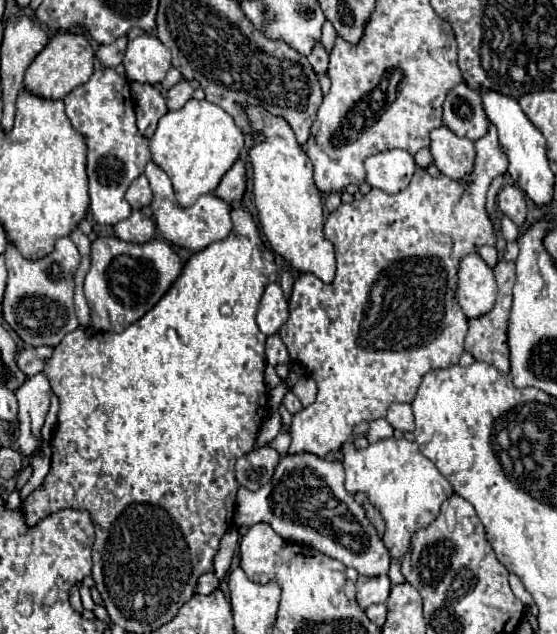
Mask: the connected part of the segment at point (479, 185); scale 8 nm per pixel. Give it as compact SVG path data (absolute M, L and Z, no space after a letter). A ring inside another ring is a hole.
M490 126L488 134L480 140L476 140L476 160L474 160L474 168L470 174L466 174L464 182L456 182L452 178L446 178L444 174L440 176L430 176L424 168L418 168L410 180L410 184L400 190L398 194L386 194L378 188L372 188L366 196L350 202L350 204L340 204L340 208L336 212L332 212L326 222L324 222L324 234L326 238L334 244L334 252L336 252L336 276L330 284L324 284L320 278L314 278L314 274L298 274L298 278L292 284L292 294L290 294L290 318L286 320L286 324L280 328L280 338L284 340L290 356L292 352L296 352L296 360L298 364L302 364L304 372L314 378L314 382L318 382L318 396L316 402L310 404L306 410L300 410L298 414L294 414L292 418L292 446L288 450L288 454L302 454L302 452L310 452L316 454L320 458L324 458L328 452L338 450L352 434L352 428L360 422L372 422L378 418L386 416L386 410L390 404L394 402L412 402L416 396L416 390L422 382L422 376L438 370L438 368L448 368L452 364L458 364L462 352L464 352L464 338L468 332L468 318L464 316L464 312L458 306L456 300L456 286L458 286L458 264L464 256L474 254L478 250L478 246L494 246L496 242L496 230L494 224L490 222L486 210L484 210L484 202L486 202L486 192L490 182L500 176L506 174L508 168L508 158L506 154L500 150L498 144L498 134L496 128Z

